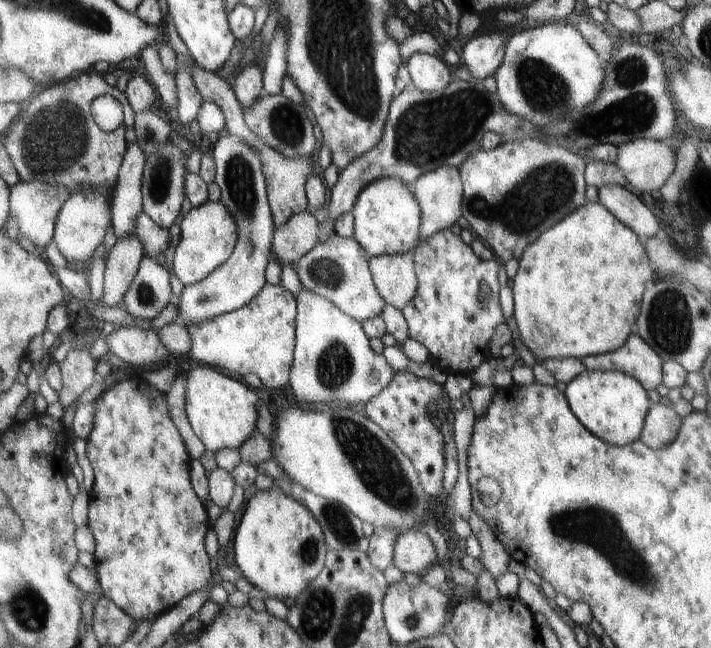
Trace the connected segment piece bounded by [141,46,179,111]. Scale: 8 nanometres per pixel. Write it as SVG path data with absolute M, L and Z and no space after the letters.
M147 47L141 53L141 58L145 62L147 77L152 81L160 99L166 110L178 110L178 90L176 83L176 74L169 72L161 60L158 50L153 47Z

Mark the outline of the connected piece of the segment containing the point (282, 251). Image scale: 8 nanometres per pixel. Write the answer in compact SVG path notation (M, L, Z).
M307 211L289 219L283 228L276 229L273 253L283 264L295 264L320 243L320 222Z

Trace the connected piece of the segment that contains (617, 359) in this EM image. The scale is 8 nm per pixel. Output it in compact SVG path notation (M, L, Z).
M629 335L617 350L580 359L590 371L619 371L634 378L645 392L655 390L662 382L662 360L637 335Z

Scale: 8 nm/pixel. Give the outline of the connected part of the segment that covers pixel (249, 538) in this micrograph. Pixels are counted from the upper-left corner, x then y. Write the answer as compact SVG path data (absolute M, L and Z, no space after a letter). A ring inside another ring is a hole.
M278 486L268 491L259 491L243 505L244 514L240 519L234 539L236 569L253 586L262 590L272 599L298 599L299 595L324 571L330 549L326 543L324 529L316 516L293 496L285 495Z

